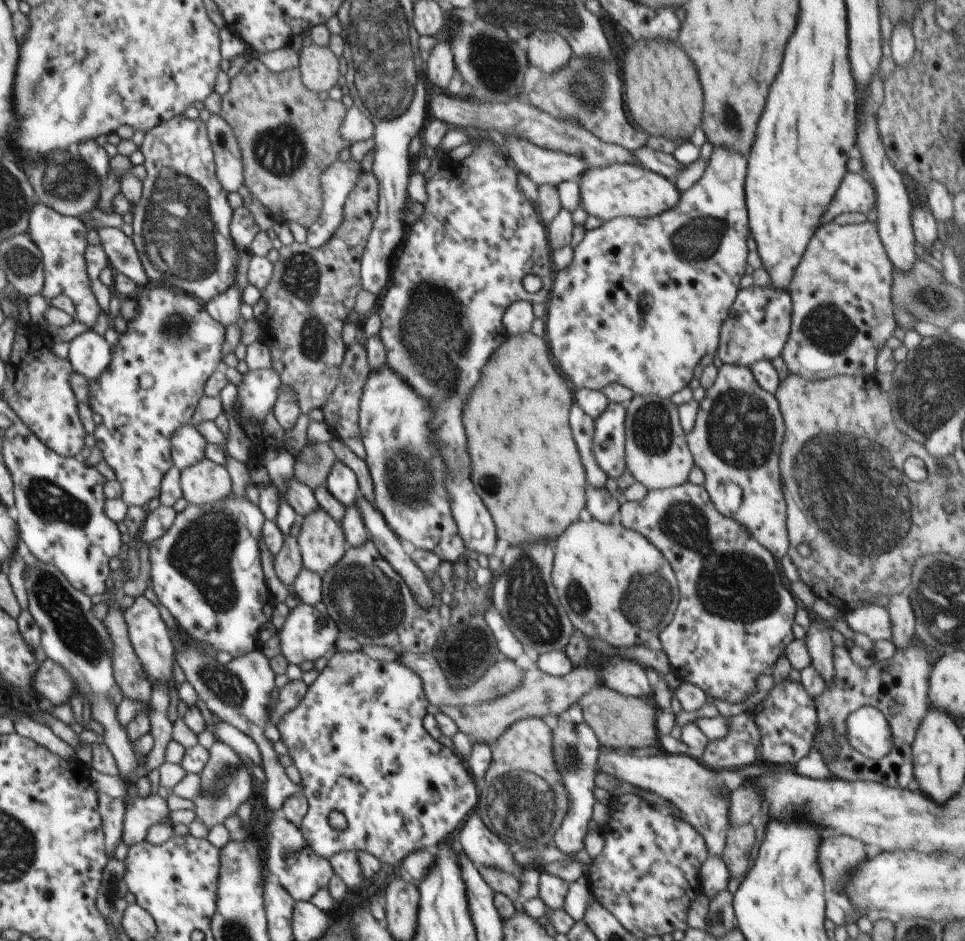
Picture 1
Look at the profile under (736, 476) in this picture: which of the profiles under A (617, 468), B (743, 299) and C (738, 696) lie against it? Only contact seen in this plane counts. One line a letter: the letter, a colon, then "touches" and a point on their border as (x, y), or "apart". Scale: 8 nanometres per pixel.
A: apart
B: touches (736, 364)
C: touches (739, 523)

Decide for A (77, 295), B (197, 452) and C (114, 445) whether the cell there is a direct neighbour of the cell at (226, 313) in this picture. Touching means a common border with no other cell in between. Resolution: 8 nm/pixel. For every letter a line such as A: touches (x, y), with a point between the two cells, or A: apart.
A: apart
B: apart
C: touches (211, 317)

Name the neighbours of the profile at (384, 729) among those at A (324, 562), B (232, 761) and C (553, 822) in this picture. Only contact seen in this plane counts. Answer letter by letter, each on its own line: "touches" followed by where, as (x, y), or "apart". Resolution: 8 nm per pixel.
A: apart
B: apart
C: touches (477, 794)

